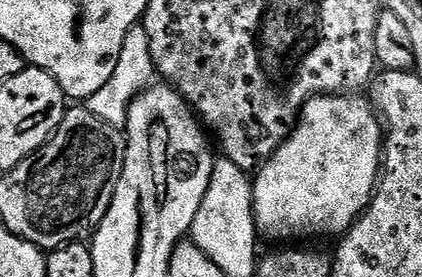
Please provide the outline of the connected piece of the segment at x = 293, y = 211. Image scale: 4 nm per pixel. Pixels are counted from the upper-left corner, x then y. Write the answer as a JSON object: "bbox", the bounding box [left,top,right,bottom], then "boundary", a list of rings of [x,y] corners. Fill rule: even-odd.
{"bbox":[253,92,383,244],"boundary":[[[345,92],[340,96],[330,96],[328,94],[318,94],[301,110],[297,119],[297,124],[293,128],[289,138],[276,150],[268,160],[256,171],[253,183],[253,215],[257,221],[257,233],[262,239],[270,238],[273,244],[293,244],[296,238],[313,238],[316,234],[337,234],[344,235],[345,231],[353,227],[353,223],[360,218],[362,212],[369,206],[369,201],[373,199],[373,191],[377,189],[381,164],[383,161],[383,122],[379,117],[372,101],[368,97],[357,98],[356,93]]]}

